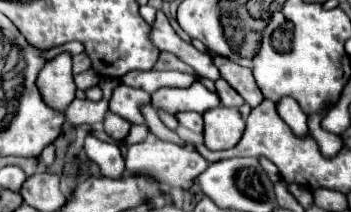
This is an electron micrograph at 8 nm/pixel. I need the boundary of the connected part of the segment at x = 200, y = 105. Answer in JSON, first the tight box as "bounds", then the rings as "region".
{"bounds":[152,81,220,113],"region":[[[200,81],[192,83],[186,89],[168,89],[162,87],[152,93],[152,105],[156,109],[164,109],[168,113],[178,111],[198,111],[204,113],[208,107],[218,107],[220,99],[214,91],[206,89]]]}

